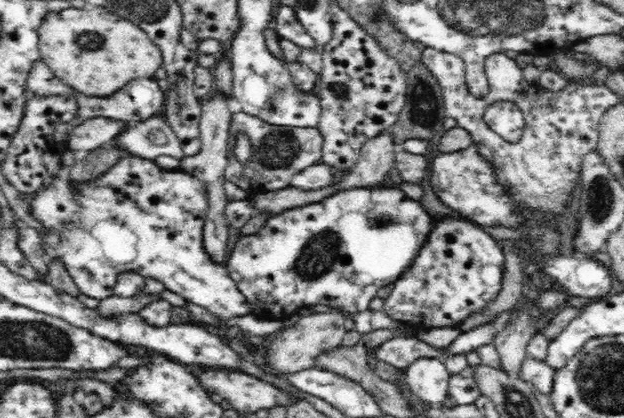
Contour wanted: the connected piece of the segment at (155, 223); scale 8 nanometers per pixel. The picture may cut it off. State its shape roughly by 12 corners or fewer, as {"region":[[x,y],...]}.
{"region":[[125,155],[30,202],[80,292],[154,276],[227,321],[267,315],[201,238],[207,187]]}

